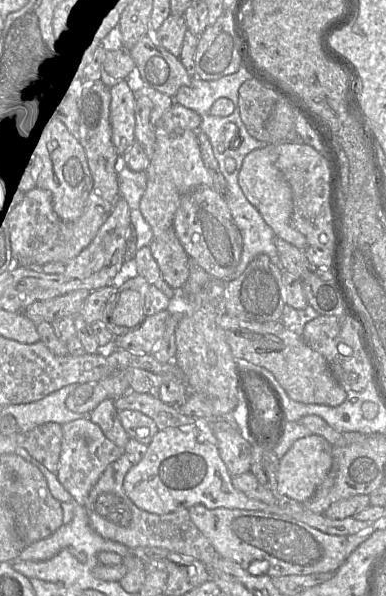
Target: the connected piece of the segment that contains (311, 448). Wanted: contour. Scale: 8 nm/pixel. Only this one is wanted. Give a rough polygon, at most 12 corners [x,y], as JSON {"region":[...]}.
{"region":[[316,434],[279,460],[279,493],[309,500],[329,473],[332,448]]}

